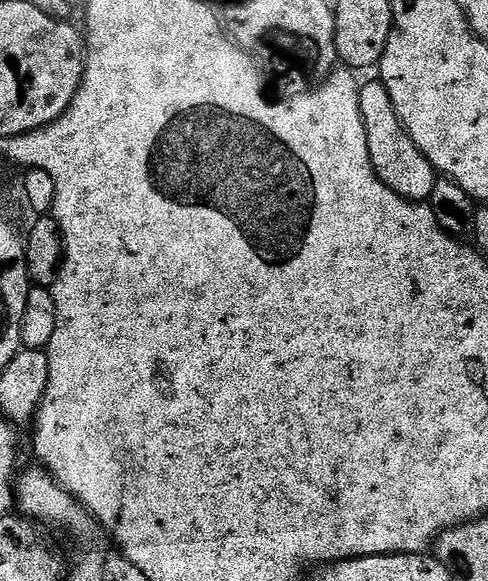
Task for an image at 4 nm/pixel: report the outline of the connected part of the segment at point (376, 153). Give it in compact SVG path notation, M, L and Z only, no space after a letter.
M373 80L360 86L358 109L364 121L366 149L376 175L398 196L409 198L412 202L427 203L434 192L437 172L430 160L426 160L426 156L414 144L414 140L410 140L410 136L405 134L404 125L398 120L398 112L394 112L390 92L383 82Z

